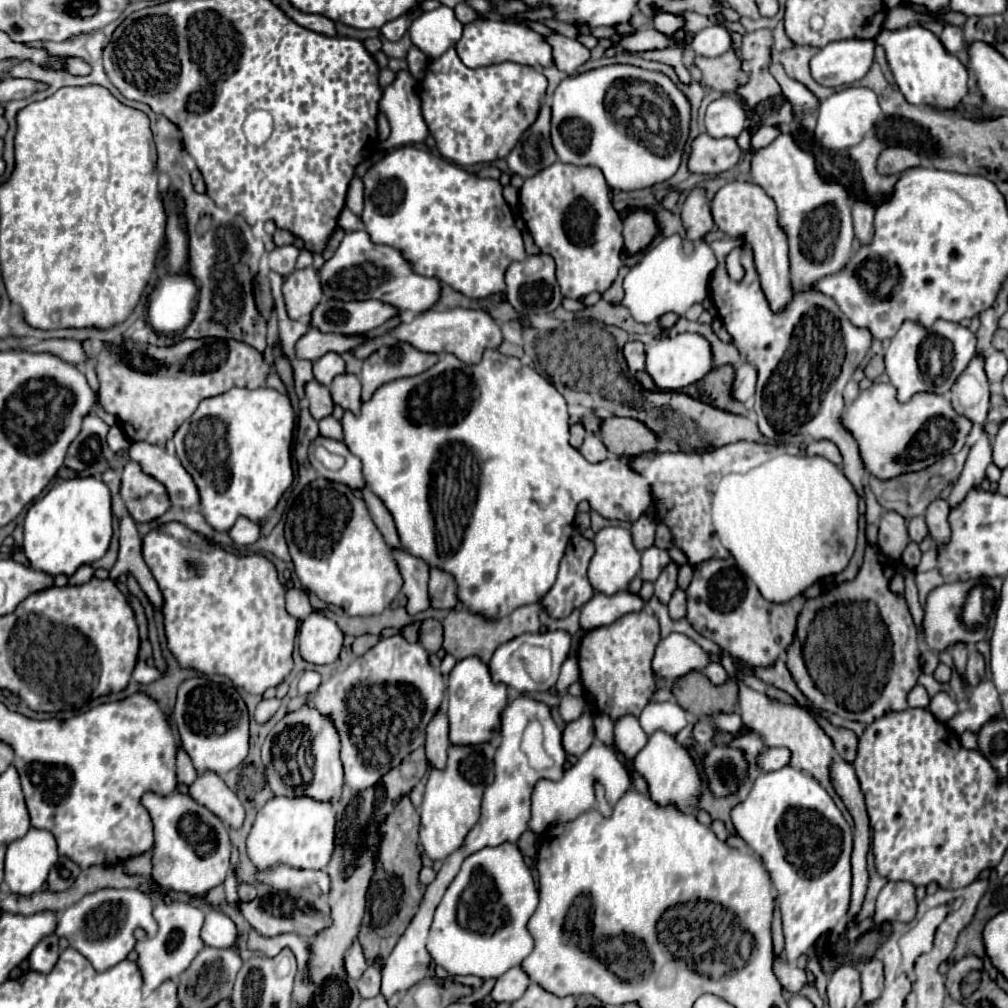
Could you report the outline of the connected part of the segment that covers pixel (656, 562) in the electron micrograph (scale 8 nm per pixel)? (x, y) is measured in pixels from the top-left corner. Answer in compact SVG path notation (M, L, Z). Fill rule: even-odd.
M651 546L651 548L643 550L641 554L643 554L643 558L641 558L643 560L643 574L641 576L645 582L655 582L661 576L663 568L671 562L669 552L661 550L657 546Z

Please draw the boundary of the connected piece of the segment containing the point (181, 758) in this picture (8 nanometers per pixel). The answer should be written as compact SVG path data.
M179 750L179 754L177 754L177 780L185 786L191 786L191 782L195 782L195 778L197 778L197 772L191 764L191 758L187 756L185 750Z

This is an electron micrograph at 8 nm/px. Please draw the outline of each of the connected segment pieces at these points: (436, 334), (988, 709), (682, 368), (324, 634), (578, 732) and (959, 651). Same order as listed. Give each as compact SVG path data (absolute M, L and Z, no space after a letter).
M451 308L451 310L427 310L423 314L417 314L411 322L401 322L395 330L393 336L409 342L421 352L451 352L455 354L461 362L467 364L479 364L483 350L487 348L499 348L503 342L503 332L501 326L485 312L485 310L471 310L471 308Z
M991 680L979 682L979 686L969 696L969 706L961 710L953 720L947 724L957 734L969 730L977 734L989 720L995 720L1003 714L1003 704L999 702L999 692Z
M683 332L673 338L661 338L655 344L645 348L647 368L657 388L661 390L679 390L703 380L713 370L713 352L711 344L701 334Z
M309 614L299 634L299 652L311 664L331 664L343 648L343 632L323 614Z
M583 714L581 718L569 722L563 730L563 748L571 756L581 756L593 742L595 730L593 730L593 718L589 714Z
M959 642L959 646L951 646L949 652L953 656L953 662L955 662L959 674L965 678L965 662L967 662L967 654L969 654L967 646L963 646L963 642Z

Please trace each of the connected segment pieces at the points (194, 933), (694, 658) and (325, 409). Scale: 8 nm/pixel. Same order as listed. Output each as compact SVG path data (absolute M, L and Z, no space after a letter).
M157 902L153 908L153 918L159 924L159 930L153 938L139 938L135 950L139 954L139 968L143 974L143 990L151 992L157 986L161 986L165 980L175 980L183 970L187 970L187 966L191 964L191 960L197 956L199 950L203 950L203 940L199 936L201 926L203 926L203 918L205 912L201 908L195 908L187 902Z
M675 632L657 644L653 670L665 680L677 680L683 678L683 674L689 674L691 670L703 672L709 662L711 656L707 650L703 650L685 634Z
M313 380L313 382L307 384L305 392L309 396L309 410L311 410L311 416L315 420L331 416L331 412L333 412L333 400L331 400L331 394L329 394L327 386L323 386L323 384Z

